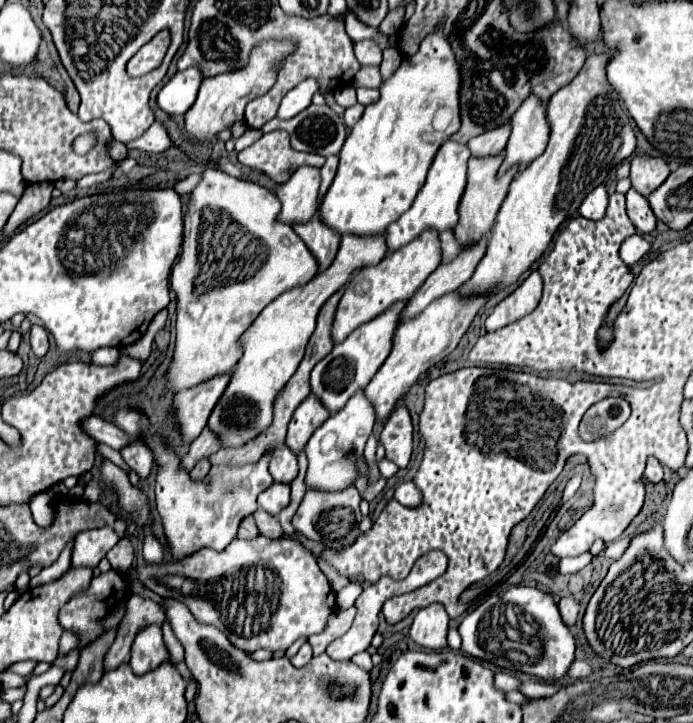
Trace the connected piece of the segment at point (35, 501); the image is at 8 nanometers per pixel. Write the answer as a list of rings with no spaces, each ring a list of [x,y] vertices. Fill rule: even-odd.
[[[42,492],[42,494],[36,494],[36,498],[32,498],[30,502],[30,510],[32,510],[32,516],[34,516],[34,522],[38,522],[40,528],[46,528],[52,524],[54,520],[54,504],[52,504],[52,498]]]

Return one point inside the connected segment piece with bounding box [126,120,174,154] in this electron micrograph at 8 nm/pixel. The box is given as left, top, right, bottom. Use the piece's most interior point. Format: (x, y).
(155, 140)

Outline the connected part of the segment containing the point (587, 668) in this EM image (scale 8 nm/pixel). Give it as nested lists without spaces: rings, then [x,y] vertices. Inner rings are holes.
[[[576,660],[576,662],[572,664],[570,672],[568,672],[568,678],[570,678],[570,680],[584,680],[584,678],[588,678],[590,674],[592,674],[592,666],[590,666],[588,662],[584,662],[584,660]]]

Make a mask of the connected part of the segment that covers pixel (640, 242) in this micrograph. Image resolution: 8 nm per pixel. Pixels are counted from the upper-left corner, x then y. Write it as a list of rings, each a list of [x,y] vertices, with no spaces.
[[[636,234],[636,236],[630,236],[630,238],[622,244],[619,254],[620,258],[622,258],[628,266],[632,266],[632,264],[636,264],[648,250],[650,250],[650,242],[646,242],[640,234]]]

